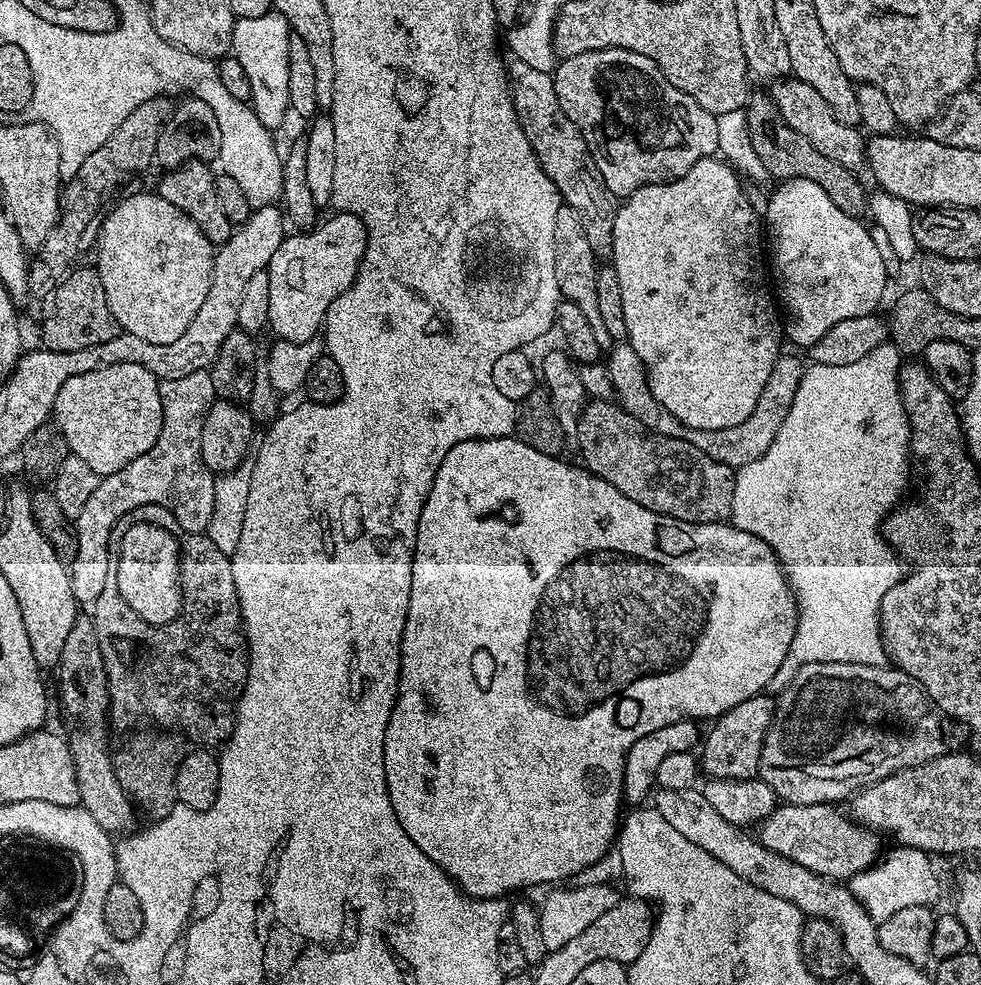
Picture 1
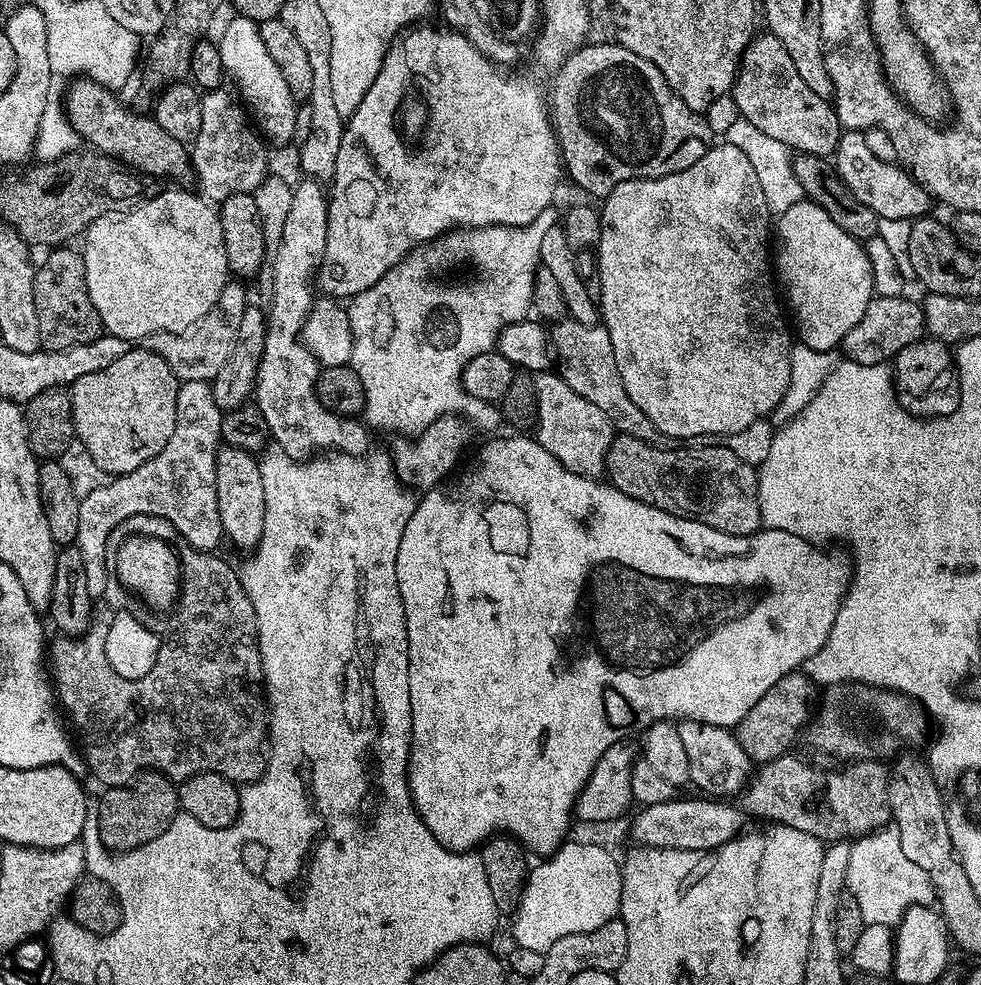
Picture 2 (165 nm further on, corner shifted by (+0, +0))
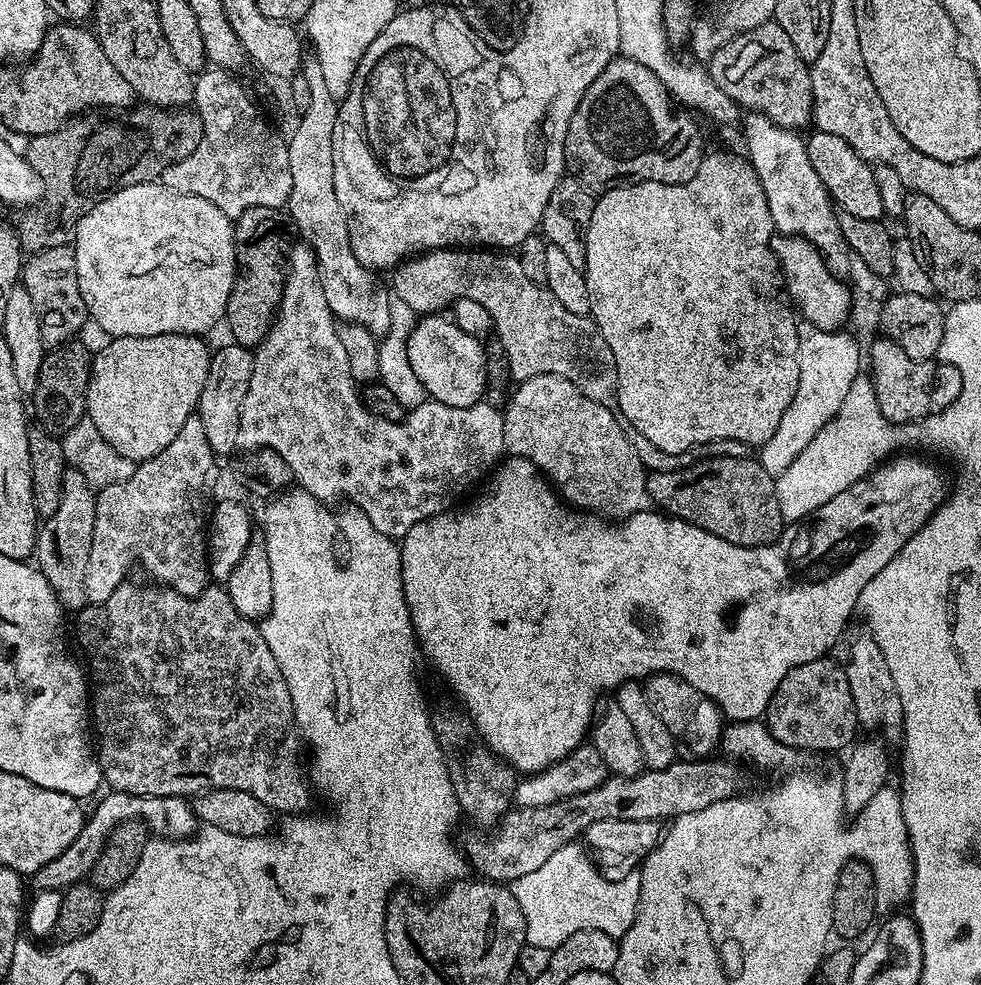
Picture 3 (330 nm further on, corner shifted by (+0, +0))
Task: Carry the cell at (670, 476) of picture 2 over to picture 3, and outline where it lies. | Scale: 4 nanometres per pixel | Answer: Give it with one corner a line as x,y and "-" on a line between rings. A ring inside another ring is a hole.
712,454
709,460
697,459
690,466
678,470
648,472
646,490
659,511
690,522
710,534
718,534
718,538
726,538
726,542
734,542
734,546
757,548
763,544
773,544
786,527
782,518
782,506
778,506
774,476
763,468
759,459
751,455
726,458

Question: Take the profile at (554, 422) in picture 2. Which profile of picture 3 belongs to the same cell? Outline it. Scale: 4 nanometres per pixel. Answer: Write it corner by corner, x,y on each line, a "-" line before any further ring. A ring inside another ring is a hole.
542,374
535,376
529,380
521,380
515,385
514,391
511,393
510,399
507,401
504,413
504,451
508,456
521,456
530,462
534,462
536,469
544,473
545,477
550,481
553,489
571,507
577,510
591,512
595,515
605,518
611,518
613,521
619,522
632,516
635,512
646,512
653,507
650,494
646,490
646,482
648,481
648,472
644,463
638,458
638,454
634,454
634,446
630,446
630,442
626,442
626,434
622,434
622,423
618,419
617,413
613,409
602,406
598,402
594,402
590,398
586,398
586,394
582,394
582,390
578,390
578,386
574,386
566,378
561,376
551,376
550,374

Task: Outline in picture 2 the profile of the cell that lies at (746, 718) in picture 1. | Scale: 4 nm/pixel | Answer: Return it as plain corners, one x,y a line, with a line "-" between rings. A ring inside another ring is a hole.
797,670
786,674
778,678
778,682
774,682
774,686
770,686
770,690
766,690
766,694
758,698
758,702
754,702
750,714
746,714
746,718
742,718
742,722
736,725
736,740
757,765
777,760
791,749
788,747
795,742
796,735
799,732
801,735
802,729
809,723
810,709
814,704
812,691
814,685
803,671

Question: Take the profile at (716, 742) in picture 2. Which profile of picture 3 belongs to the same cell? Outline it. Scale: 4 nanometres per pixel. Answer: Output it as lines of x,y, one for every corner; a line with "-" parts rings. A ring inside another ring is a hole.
668,672
649,676
643,681
642,687
646,694
646,702
650,702
650,710
662,718
666,730
676,739
683,755
688,758
708,758
713,755
715,748
722,744
722,713
706,694
702,694
690,682

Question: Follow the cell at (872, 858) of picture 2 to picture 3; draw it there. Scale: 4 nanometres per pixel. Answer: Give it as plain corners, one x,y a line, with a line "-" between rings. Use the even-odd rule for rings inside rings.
885,786
870,798
870,802
855,817
856,828
864,839
864,845
858,852
859,859
870,866
874,874
876,887
876,906
881,913
888,914
900,903
912,895
914,866
912,865
912,848
908,845
906,822
902,818
900,793
895,787
-
894,908
894,909
891,909

